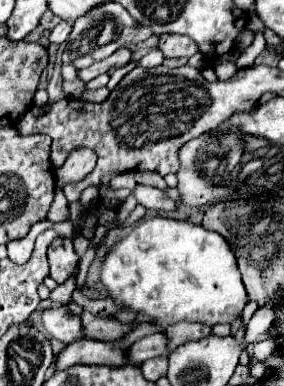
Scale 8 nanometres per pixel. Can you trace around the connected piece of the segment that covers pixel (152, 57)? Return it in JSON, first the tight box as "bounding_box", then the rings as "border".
{"bounding_box":[139,50,163,68],"border":[[[151,50],[151,52],[147,52],[147,54],[139,60],[139,66],[153,68],[153,66],[159,66],[161,62],[163,62],[163,56],[159,56],[159,50]]]}

